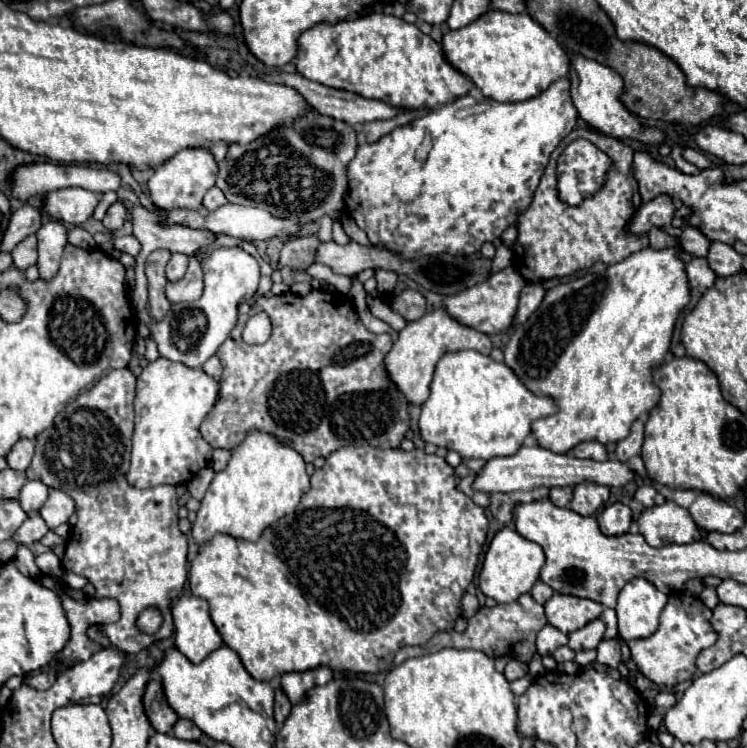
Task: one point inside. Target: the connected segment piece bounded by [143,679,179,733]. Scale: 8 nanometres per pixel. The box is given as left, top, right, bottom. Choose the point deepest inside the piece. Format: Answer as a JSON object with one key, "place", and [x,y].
{"place":[162,717]}

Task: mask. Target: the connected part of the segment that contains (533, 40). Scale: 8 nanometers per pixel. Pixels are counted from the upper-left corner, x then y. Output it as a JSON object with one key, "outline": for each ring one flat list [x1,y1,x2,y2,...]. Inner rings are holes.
{"outline":[[489,9,471,25,449,31,441,47,447,61,467,75,485,97,495,101,527,101,545,91,553,81,567,77,571,67,565,49,527,13]]}

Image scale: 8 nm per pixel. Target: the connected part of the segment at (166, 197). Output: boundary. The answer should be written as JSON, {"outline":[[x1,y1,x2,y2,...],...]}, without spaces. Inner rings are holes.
{"outline":[[183,149,167,163,155,169,147,187,149,197,157,207,165,209,199,209,203,195,215,185,217,179,217,163,209,149]]}

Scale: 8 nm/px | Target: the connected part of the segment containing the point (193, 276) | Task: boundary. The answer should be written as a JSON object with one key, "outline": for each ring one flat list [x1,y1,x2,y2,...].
{"outline":[[191,257,185,277,179,283,167,283,165,295,171,303,181,303,195,301,201,297,201,293,203,293,203,269,201,263,195,257]]}

